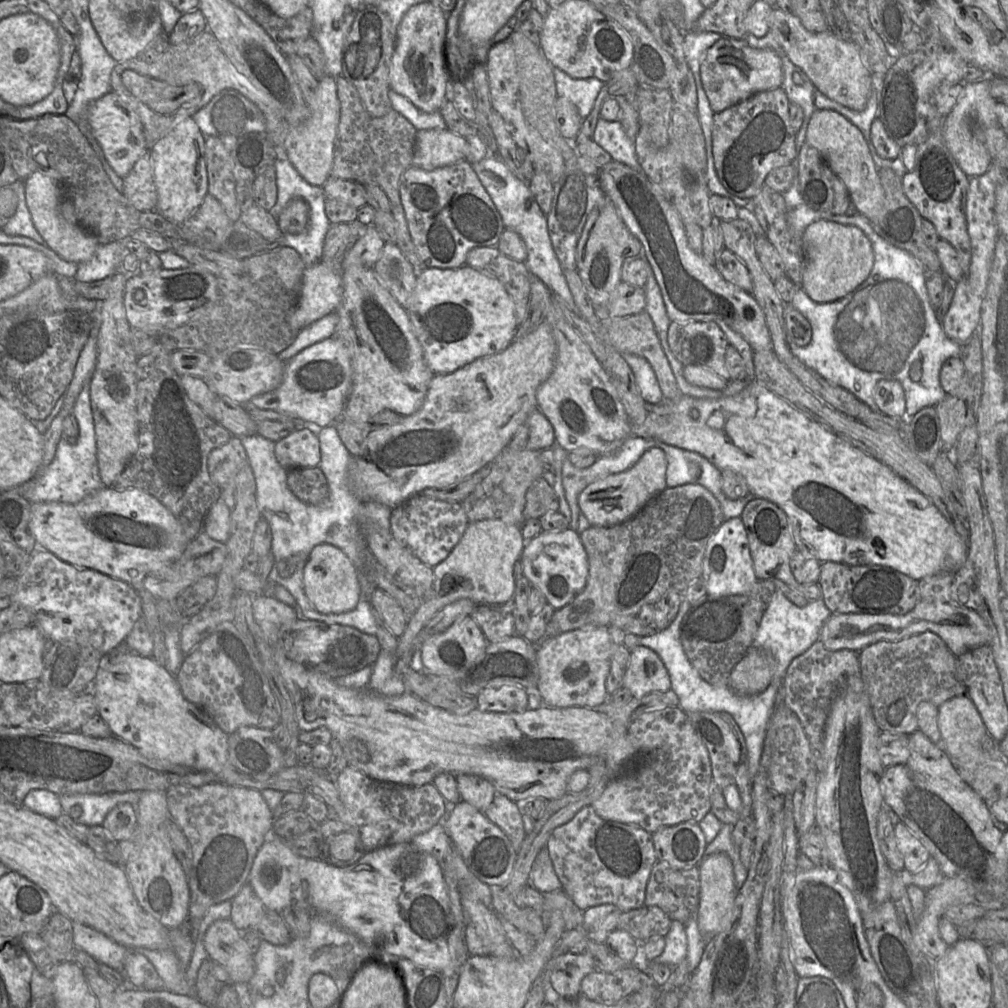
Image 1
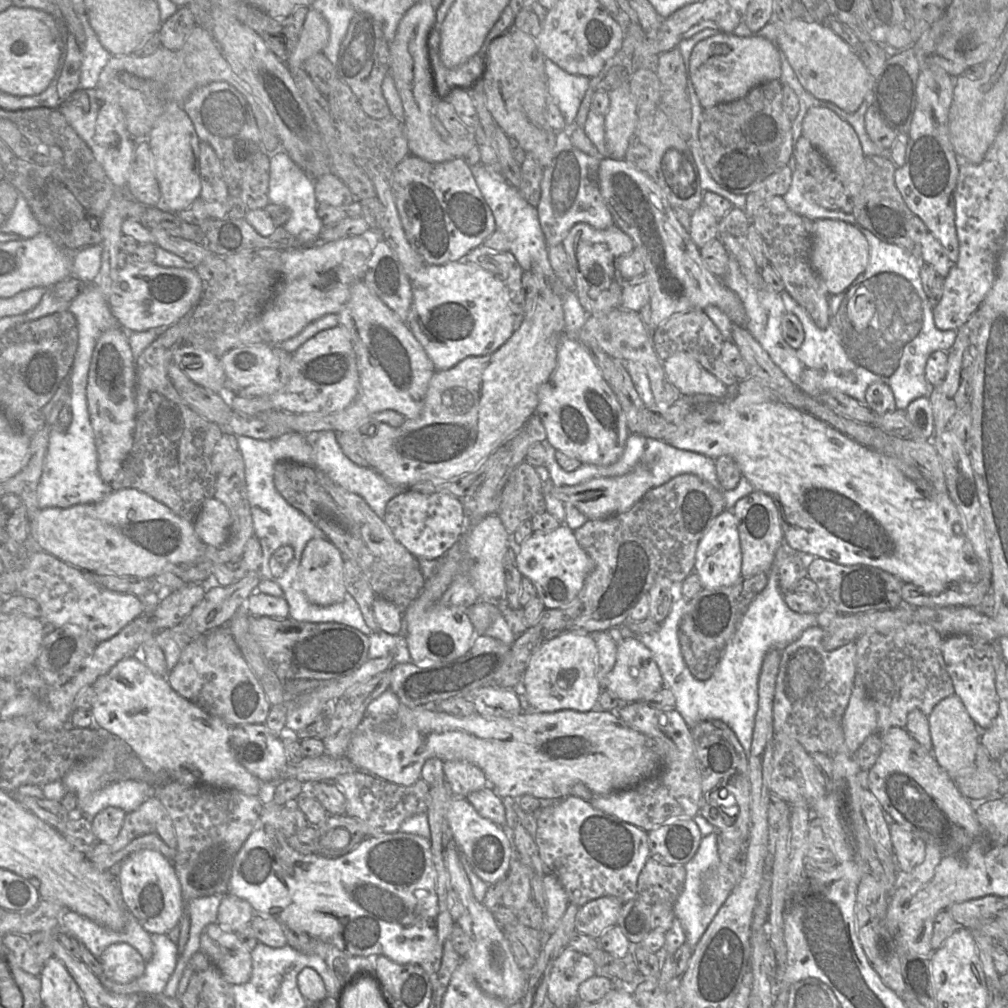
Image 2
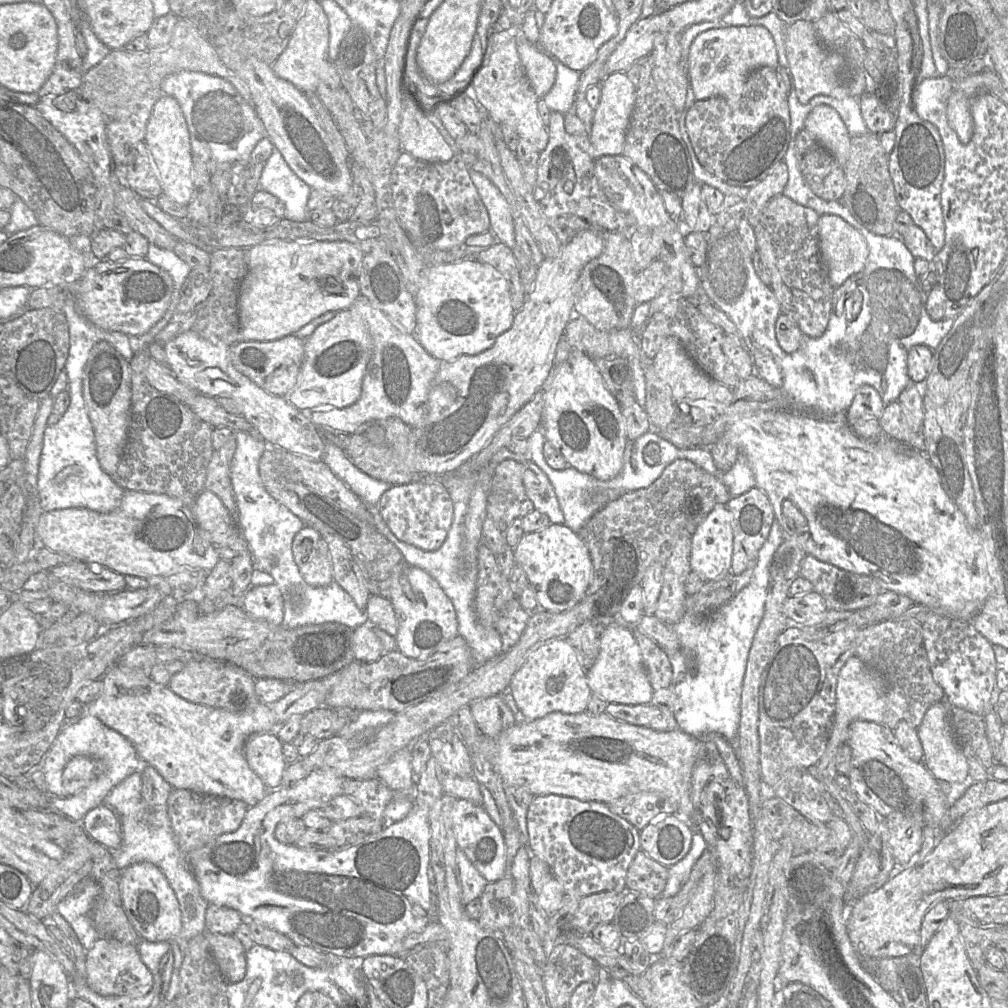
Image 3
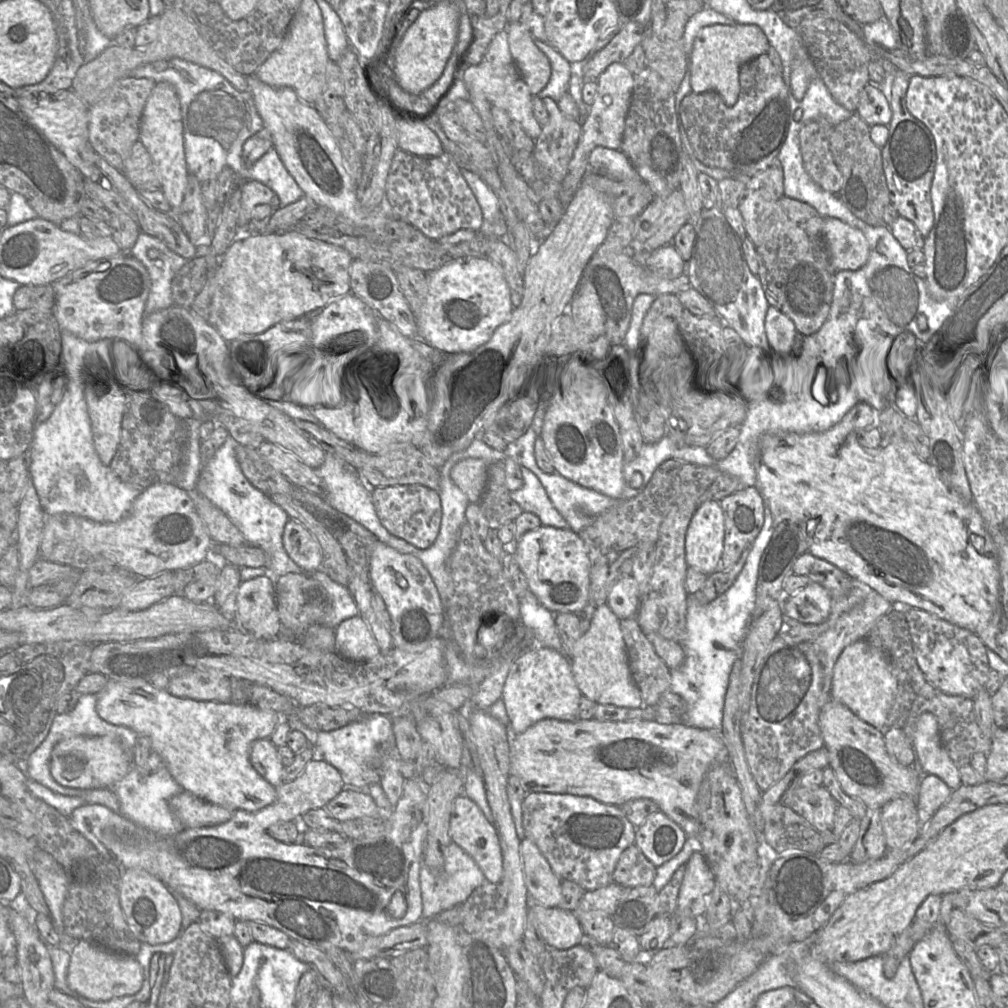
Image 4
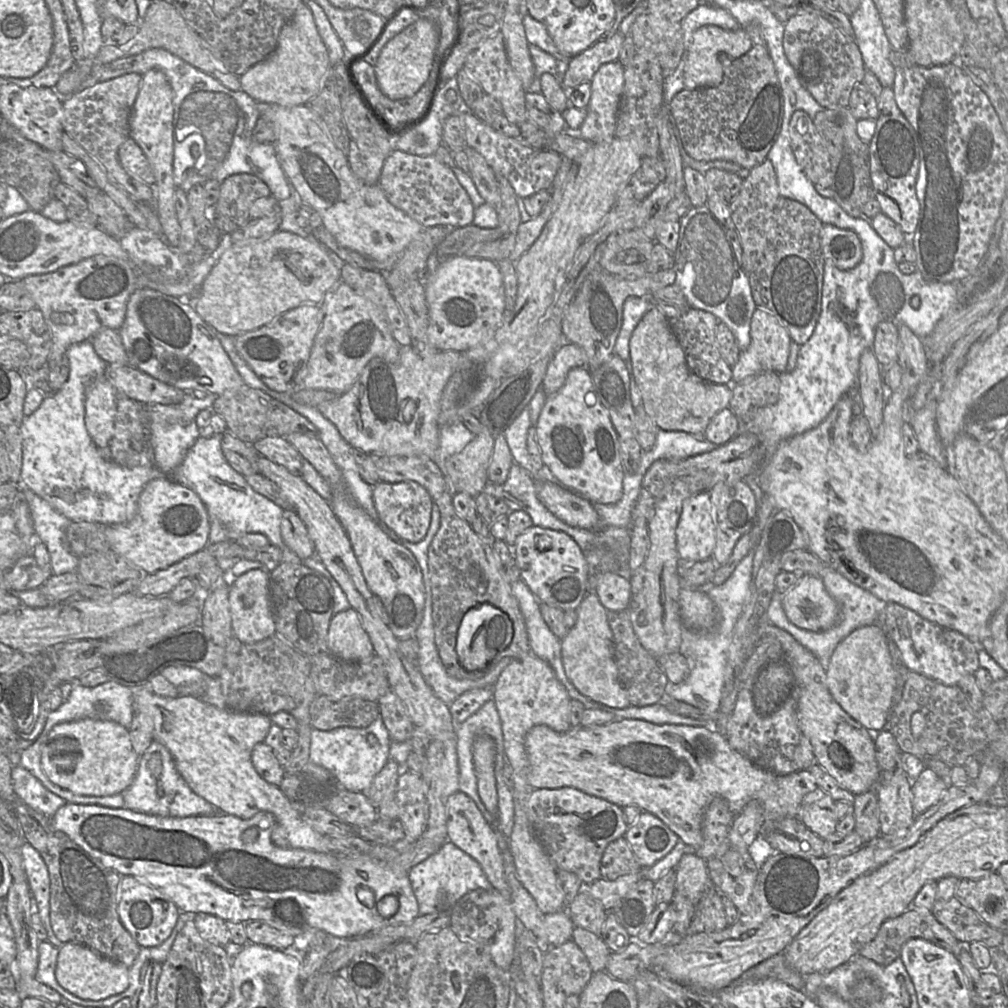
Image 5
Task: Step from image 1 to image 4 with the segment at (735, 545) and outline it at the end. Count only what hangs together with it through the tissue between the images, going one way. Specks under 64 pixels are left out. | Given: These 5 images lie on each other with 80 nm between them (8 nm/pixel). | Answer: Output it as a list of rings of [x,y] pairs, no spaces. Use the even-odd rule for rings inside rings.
[[[703,502],[693,514],[685,535],[688,566],[710,575],[720,564],[724,548],[724,515],[719,502]]]

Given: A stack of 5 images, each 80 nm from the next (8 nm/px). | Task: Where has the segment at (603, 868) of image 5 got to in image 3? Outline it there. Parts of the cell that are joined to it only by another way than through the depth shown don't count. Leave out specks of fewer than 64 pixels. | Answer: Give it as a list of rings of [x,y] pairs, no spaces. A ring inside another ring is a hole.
[[[639,850],[626,874],[626,888],[644,896],[657,899],[665,889],[669,867],[650,858]]]

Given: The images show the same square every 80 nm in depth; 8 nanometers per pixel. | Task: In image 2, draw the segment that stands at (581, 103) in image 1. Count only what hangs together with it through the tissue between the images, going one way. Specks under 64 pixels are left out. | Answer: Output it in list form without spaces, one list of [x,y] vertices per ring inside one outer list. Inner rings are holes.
[[[545,60],[550,100],[562,112],[566,126],[575,123],[581,102],[589,86],[590,78],[570,74],[551,60]]]

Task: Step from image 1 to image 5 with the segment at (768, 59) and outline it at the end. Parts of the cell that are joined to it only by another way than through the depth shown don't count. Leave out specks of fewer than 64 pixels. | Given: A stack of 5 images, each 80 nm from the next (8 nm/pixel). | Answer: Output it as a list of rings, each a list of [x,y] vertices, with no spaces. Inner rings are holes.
[[[715,25],[703,26],[695,31],[692,44],[685,55],[684,86],[685,89],[698,89],[718,86],[724,75],[724,62],[741,57],[753,46],[746,30],[724,30]]]

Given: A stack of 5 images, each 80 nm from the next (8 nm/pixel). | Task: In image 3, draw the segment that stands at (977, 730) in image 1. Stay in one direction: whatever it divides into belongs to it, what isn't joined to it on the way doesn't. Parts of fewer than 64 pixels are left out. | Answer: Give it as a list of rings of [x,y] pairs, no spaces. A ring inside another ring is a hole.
[[[944,703],[930,707],[917,731],[924,752],[923,763],[931,774],[940,782],[966,785],[969,779],[969,763],[953,735],[948,718],[948,707]]]

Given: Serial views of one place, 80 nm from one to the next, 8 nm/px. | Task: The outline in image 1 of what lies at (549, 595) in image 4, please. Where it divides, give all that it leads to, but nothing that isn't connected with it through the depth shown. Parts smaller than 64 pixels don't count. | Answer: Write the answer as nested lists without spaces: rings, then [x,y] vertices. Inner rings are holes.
[[[577,530],[542,531],[526,541],[520,556],[524,576],[554,609],[570,603],[585,587],[589,574],[587,552]]]

